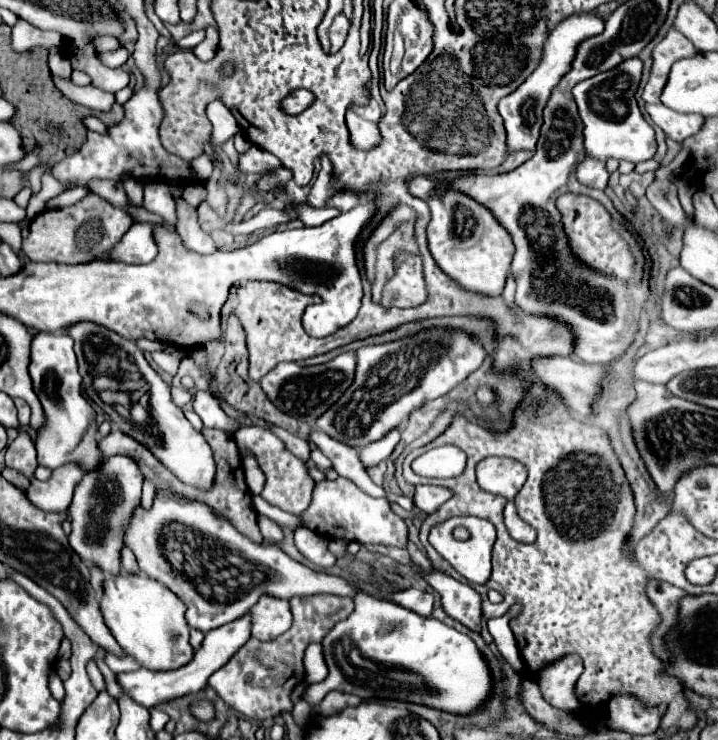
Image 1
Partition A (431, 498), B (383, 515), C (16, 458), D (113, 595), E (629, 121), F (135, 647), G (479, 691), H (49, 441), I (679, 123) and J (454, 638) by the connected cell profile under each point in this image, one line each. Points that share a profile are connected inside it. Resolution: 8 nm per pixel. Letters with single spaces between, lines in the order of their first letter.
A
B
C
D F
E
G J
H
I

